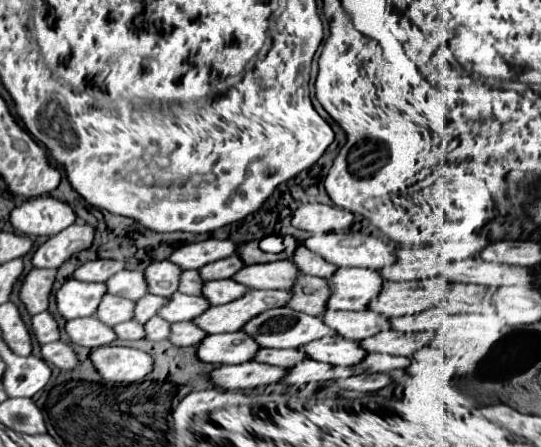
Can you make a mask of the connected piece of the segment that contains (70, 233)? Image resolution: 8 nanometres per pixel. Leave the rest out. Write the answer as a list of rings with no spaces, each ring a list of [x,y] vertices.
[[[76,222],[64,228],[56,236],[48,238],[32,256],[36,268],[60,268],[70,256],[90,248],[94,242],[94,228],[84,222]]]

